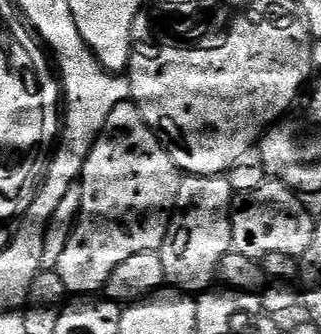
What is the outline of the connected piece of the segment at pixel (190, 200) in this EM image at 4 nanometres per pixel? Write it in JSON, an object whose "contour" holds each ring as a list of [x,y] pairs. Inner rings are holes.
{"contour":[[[197,175],[184,176],[179,183],[179,194],[175,204],[175,212],[171,214],[171,226],[163,245],[157,250],[161,259],[161,267],[165,267],[165,282],[172,290],[184,295],[198,295],[208,292],[216,284],[219,264],[231,247],[231,206],[233,194],[226,175]]]}

